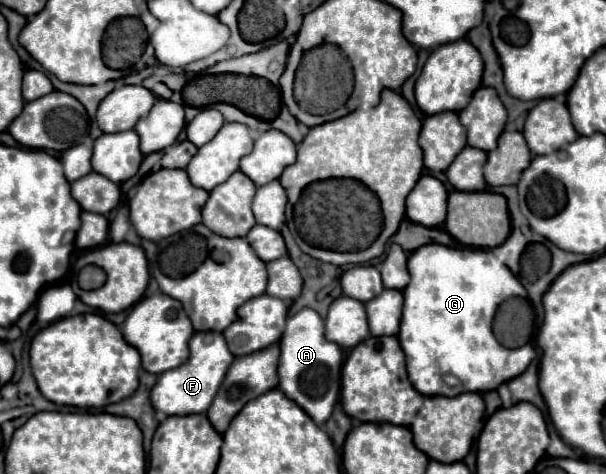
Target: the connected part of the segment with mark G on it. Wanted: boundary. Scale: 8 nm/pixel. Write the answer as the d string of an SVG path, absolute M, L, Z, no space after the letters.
M429 243L409 255L411 283L403 289L405 305L402 309L399 343L407 357L409 379L419 393L445 397L455 397L465 391L487 393L497 389L501 383L519 377L535 357L535 349L531 344L517 349L497 345L497 339L491 329L497 305L505 297L521 297L521 293L525 293L525 287L517 281L517 277L513 277L513 273L509 273L507 265L497 261L497 255L493 251L495 248L472 249Z

